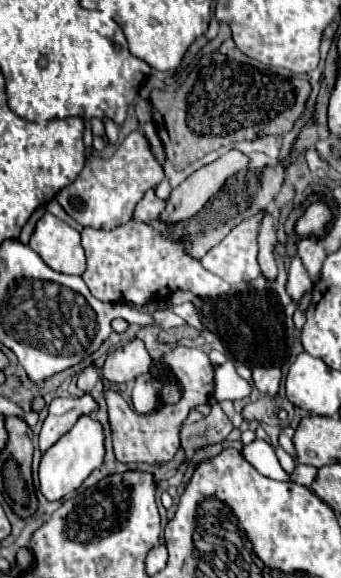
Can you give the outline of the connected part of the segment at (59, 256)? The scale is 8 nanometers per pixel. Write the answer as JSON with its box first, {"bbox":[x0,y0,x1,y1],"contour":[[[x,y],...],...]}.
{"bbox":[28,211,86,275],"contour":[[[48,211],[36,223],[36,229],[28,245],[54,271],[62,271],[68,275],[82,275],[86,269],[84,249],[80,245],[80,233]]]}

